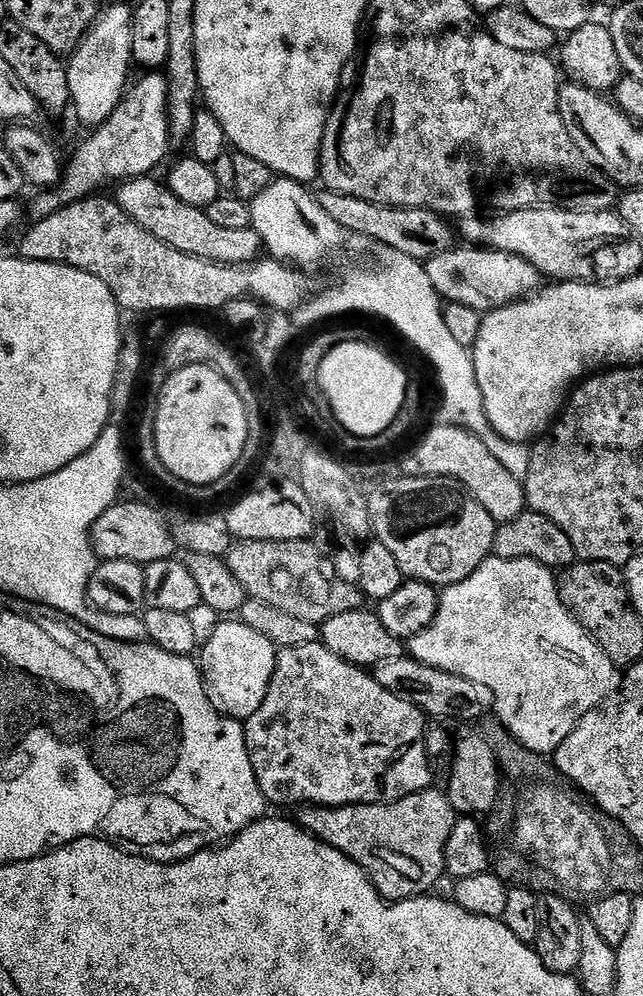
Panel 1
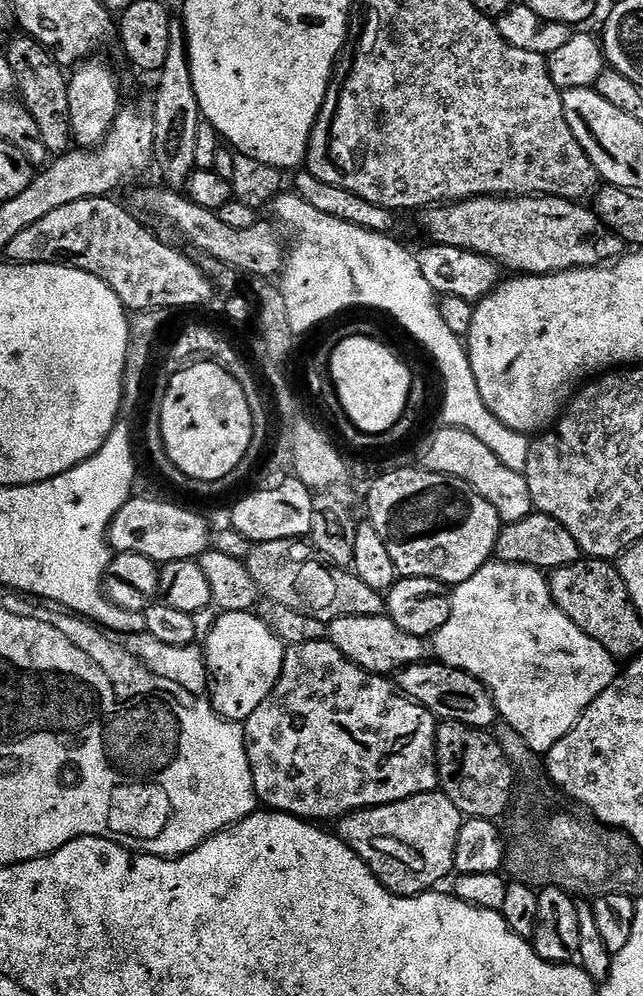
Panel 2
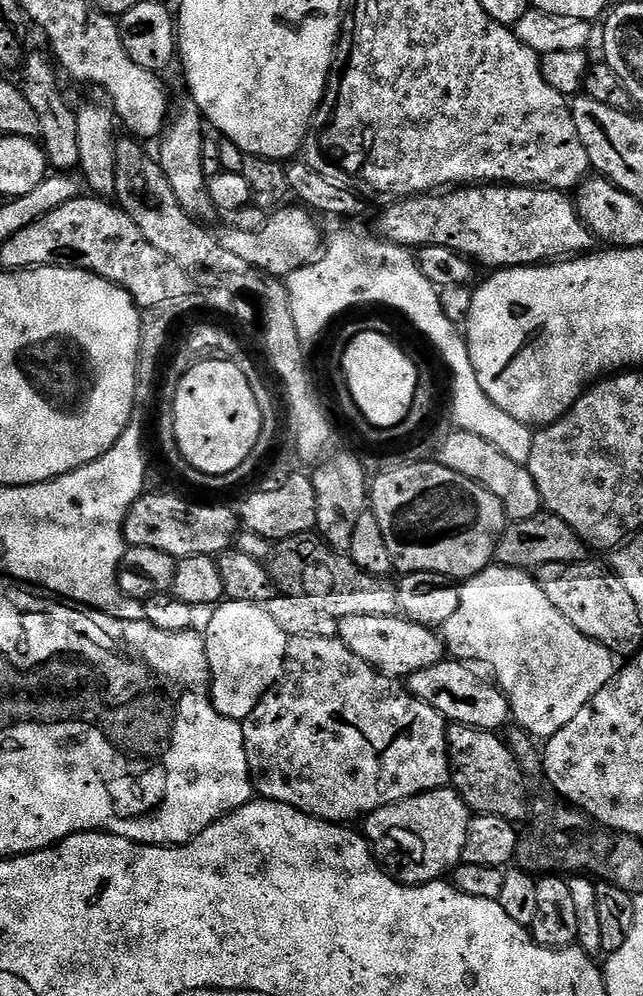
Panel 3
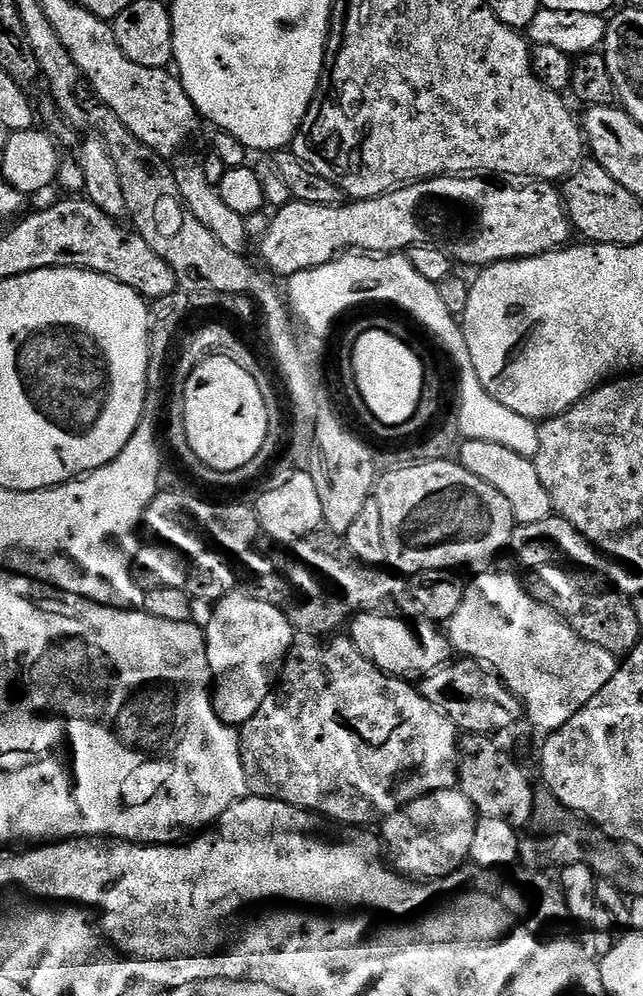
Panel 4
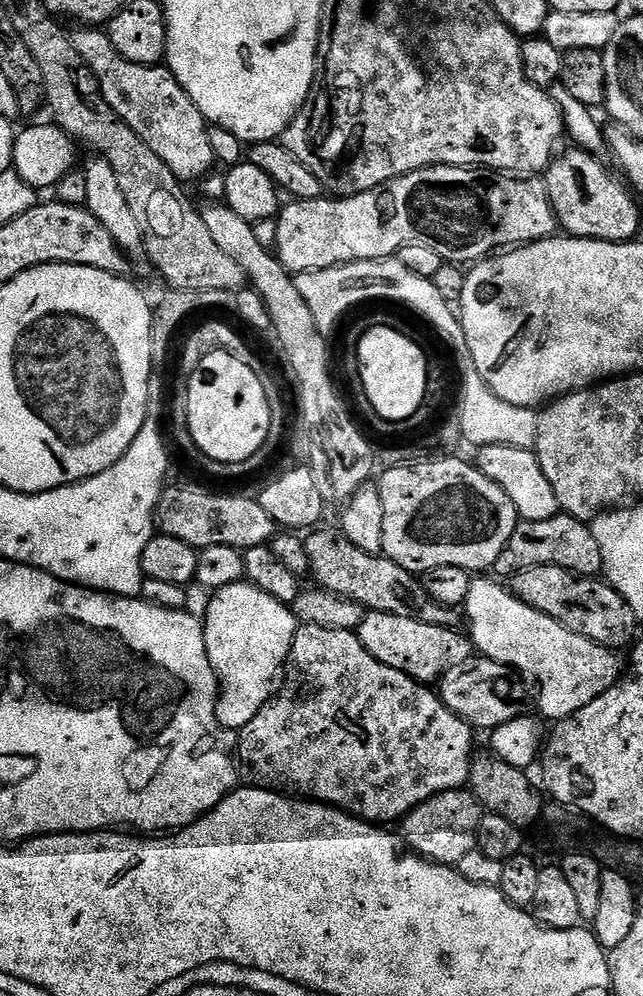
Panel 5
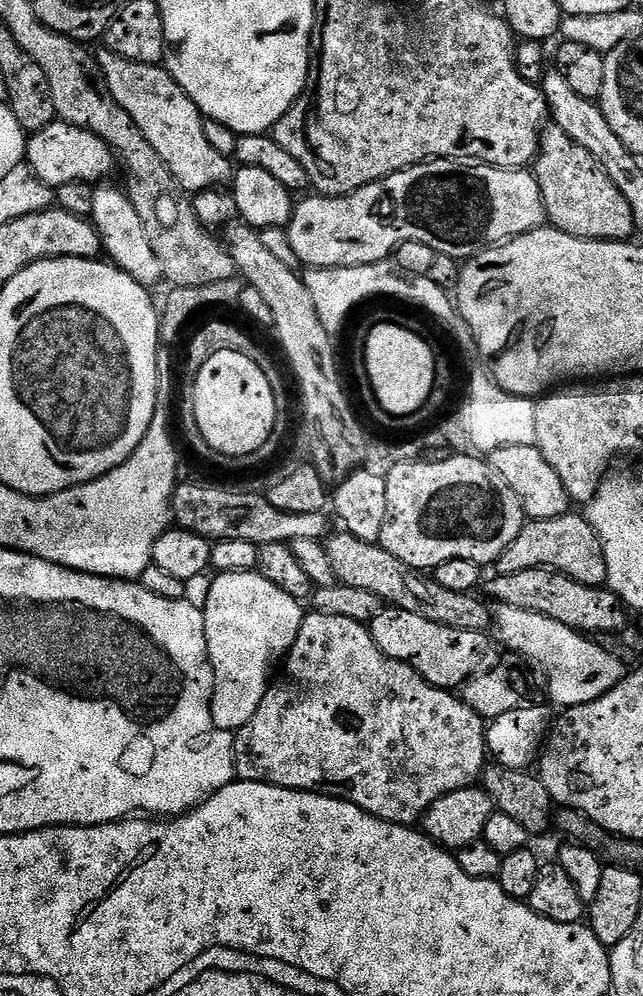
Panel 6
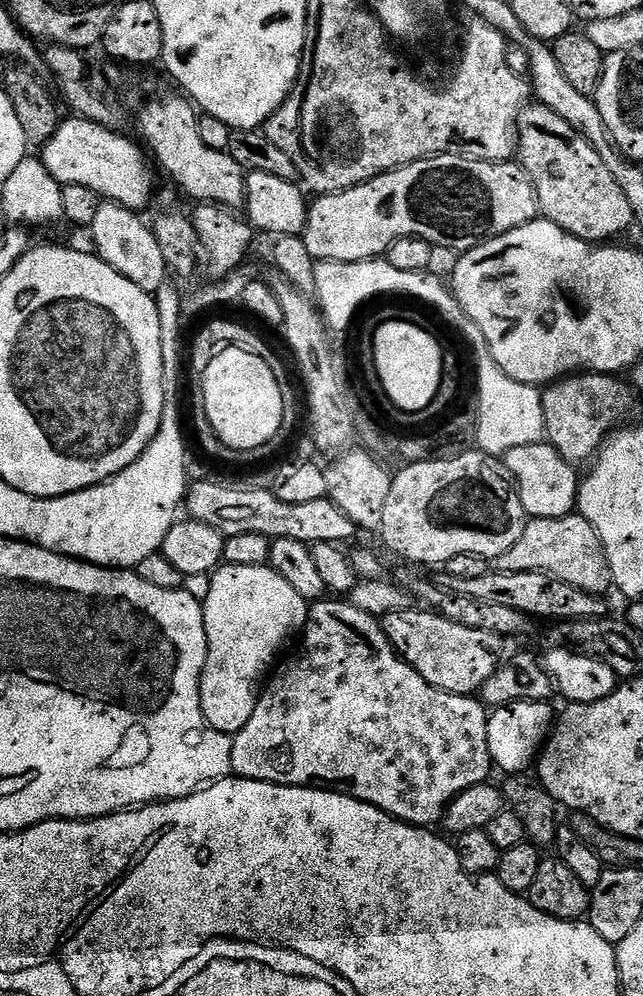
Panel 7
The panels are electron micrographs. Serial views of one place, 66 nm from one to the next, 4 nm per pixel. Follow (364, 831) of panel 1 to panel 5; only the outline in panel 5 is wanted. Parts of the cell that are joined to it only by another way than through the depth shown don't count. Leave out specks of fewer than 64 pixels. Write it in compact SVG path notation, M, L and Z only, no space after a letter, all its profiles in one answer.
M471 791L443 792L422 802L404 817L402 836L407 847L413 853L423 856L425 860L455 866L465 854L470 854L477 847L476 831L481 815L482 805Z

